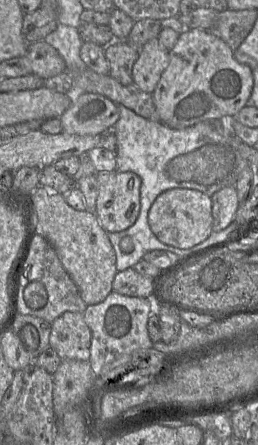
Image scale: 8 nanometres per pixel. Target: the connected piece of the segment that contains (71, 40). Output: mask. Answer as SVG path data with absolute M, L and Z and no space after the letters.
M58 24L43 41L59 52L70 76L88 69L80 57L82 40L76 28Z

